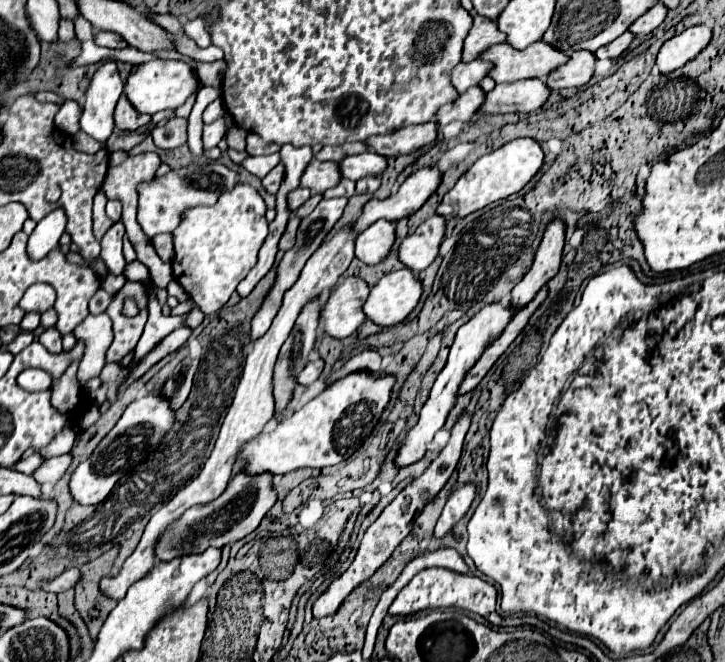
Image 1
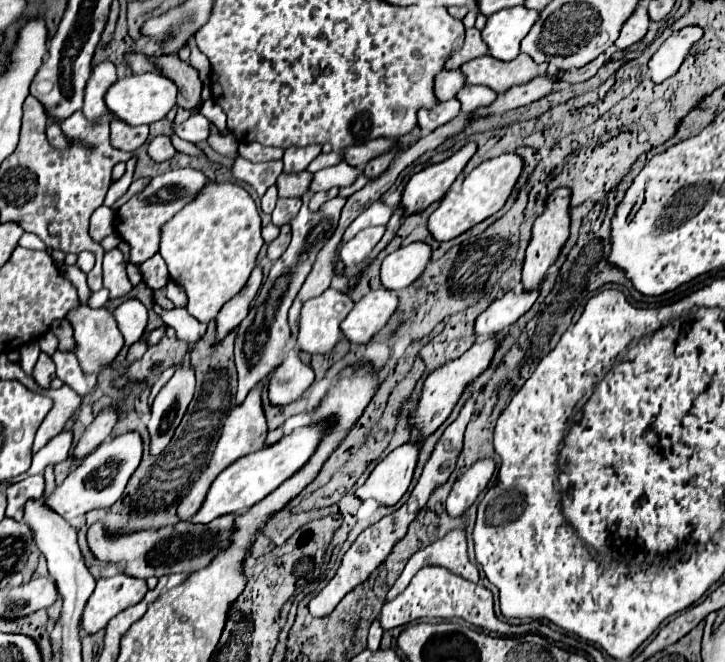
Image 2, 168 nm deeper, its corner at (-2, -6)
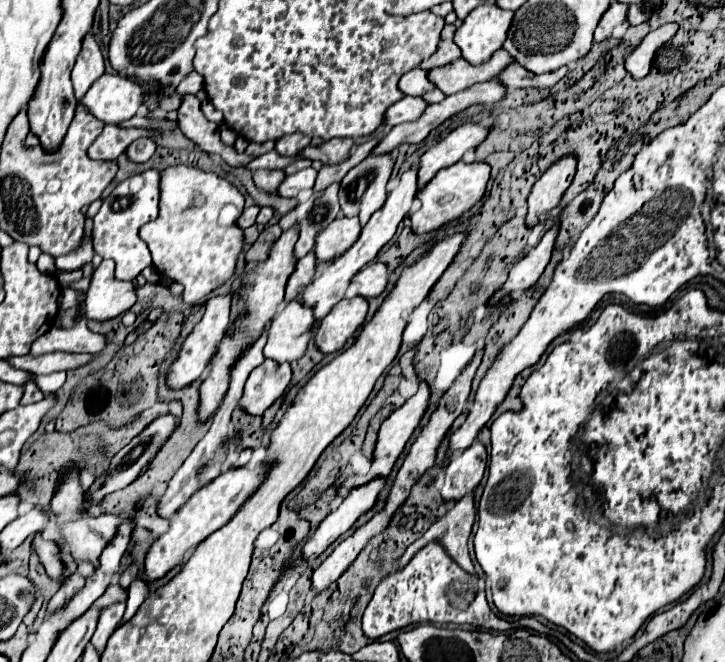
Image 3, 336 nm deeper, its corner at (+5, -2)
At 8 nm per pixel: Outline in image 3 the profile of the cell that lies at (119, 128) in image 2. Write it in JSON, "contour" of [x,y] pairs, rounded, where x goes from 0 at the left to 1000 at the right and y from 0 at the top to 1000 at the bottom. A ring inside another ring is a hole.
{"contour":[[[145,189],[135,211],[130,211],[130,218],[121,224],[121,236],[127,242],[160,242],[182,211],[215,204],[217,199],[199,193],[166,193],[161,189]]]}

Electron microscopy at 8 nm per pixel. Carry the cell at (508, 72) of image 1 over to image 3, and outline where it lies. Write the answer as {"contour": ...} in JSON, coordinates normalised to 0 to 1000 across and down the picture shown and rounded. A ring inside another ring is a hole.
{"contour":[[[690,73],[679,82],[676,91],[670,91],[659,100],[651,100],[643,91],[632,88],[615,100],[596,103],[590,109],[590,121],[601,133],[607,133],[615,145],[621,145],[640,133],[648,133],[657,124],[673,124],[673,121],[684,118],[684,109],[690,109],[690,103],[695,103],[695,97],[703,97],[703,94],[709,94],[709,91],[701,85],[701,79],[695,79],[695,73]]]}

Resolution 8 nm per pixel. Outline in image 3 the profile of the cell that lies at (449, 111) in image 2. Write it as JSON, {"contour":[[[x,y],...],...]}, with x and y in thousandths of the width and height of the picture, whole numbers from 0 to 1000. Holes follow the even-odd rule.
{"contour":[[[560,145],[560,148],[554,148],[554,151],[549,151],[546,157],[541,157],[535,166],[532,166],[532,172],[530,172],[530,187],[532,190],[546,190],[546,187],[557,187],[557,184],[568,184],[568,181],[574,181],[574,178],[579,178],[582,175],[582,169],[585,169],[585,163],[588,163],[590,157],[582,151],[582,148],[577,148],[577,145]]]}

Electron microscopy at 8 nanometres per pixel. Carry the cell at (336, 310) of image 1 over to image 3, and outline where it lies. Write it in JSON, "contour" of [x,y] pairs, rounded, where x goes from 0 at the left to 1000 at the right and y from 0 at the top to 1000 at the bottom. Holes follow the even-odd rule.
{"contour":[[[406,453],[394,459],[372,486],[370,517],[364,523],[364,541],[381,550],[403,547],[419,538],[428,517],[428,495],[433,492],[430,471]]]}

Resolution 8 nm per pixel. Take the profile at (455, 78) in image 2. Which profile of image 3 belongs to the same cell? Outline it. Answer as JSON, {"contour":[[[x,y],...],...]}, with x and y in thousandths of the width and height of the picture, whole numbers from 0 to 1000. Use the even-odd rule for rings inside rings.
{"contour":[[[571,103],[568,109],[560,109],[552,124],[549,133],[557,145],[582,145],[588,136],[596,136],[596,127],[590,127],[588,118],[588,106],[582,103]]]}

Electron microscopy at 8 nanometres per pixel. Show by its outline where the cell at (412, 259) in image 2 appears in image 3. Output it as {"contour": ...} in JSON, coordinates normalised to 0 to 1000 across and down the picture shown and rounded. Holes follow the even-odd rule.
{"contour":[[[519,393],[486,420],[486,426],[494,429],[494,447],[499,450],[513,450],[527,444],[527,438],[532,435],[532,423],[535,423],[535,405],[532,399],[524,399]]]}

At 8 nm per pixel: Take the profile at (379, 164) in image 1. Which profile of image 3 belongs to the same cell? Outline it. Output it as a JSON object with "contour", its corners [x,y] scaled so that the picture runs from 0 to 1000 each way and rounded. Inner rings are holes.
{"contour":[[[433,254],[414,257],[414,260],[403,263],[403,266],[394,266],[394,272],[383,281],[381,293],[389,296],[389,299],[403,299],[403,296],[408,296],[414,287],[430,284],[430,281],[433,281],[433,272],[436,272],[436,257],[433,257]]]}

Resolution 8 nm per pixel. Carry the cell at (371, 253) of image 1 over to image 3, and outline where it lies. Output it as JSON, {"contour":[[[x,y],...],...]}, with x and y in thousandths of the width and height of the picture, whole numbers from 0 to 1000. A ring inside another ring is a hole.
{"contour":[[[466,326],[458,338],[452,338],[452,344],[436,353],[433,384],[439,396],[452,396],[466,390],[474,378],[480,378],[491,366],[494,356],[497,356],[494,329]]]}

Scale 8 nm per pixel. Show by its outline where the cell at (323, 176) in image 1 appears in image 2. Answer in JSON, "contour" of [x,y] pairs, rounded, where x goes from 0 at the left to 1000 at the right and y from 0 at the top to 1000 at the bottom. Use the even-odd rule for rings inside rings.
{"contour":[[[418,257],[412,263],[388,263],[385,272],[382,272],[385,296],[410,296],[410,299],[415,299],[418,293],[426,290],[429,269],[432,269],[432,263],[423,260],[423,257]]]}

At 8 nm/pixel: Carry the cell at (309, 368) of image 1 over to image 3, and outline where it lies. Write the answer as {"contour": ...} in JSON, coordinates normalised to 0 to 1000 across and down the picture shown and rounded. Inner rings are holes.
{"contour":[[[364,544],[342,571],[328,616],[348,628],[361,628],[400,580],[400,550],[375,550]]]}

